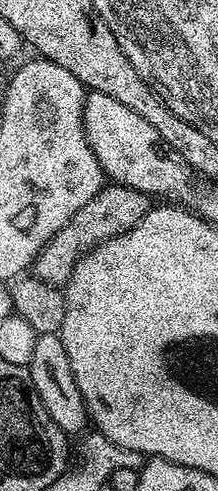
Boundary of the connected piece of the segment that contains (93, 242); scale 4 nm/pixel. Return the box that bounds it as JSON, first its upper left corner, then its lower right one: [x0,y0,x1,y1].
[33,184,152,287]

